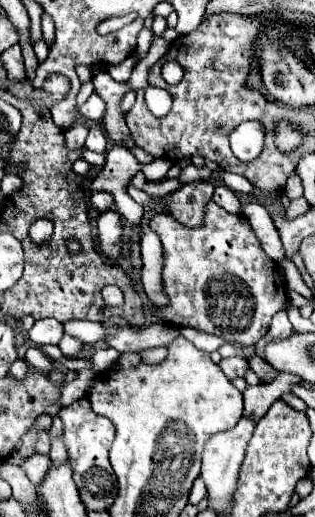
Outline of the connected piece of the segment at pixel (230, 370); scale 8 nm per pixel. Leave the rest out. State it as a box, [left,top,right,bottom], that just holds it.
[218,357,248,379]

